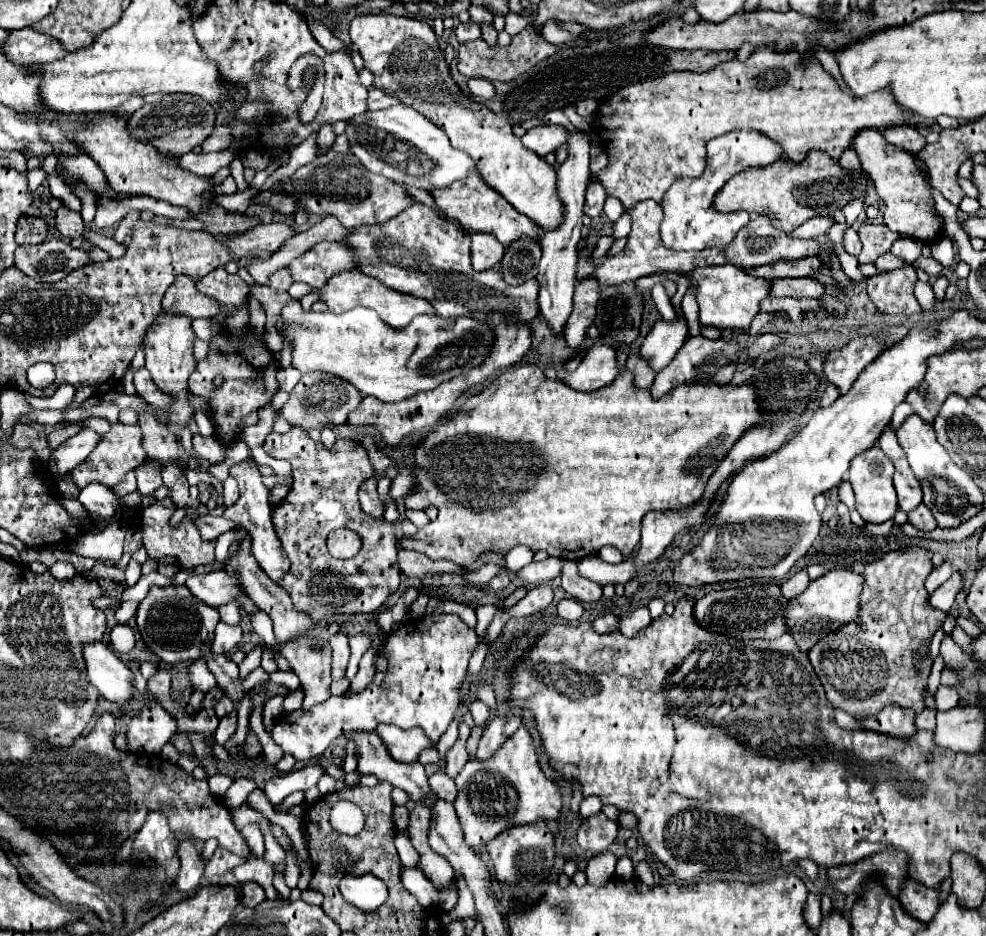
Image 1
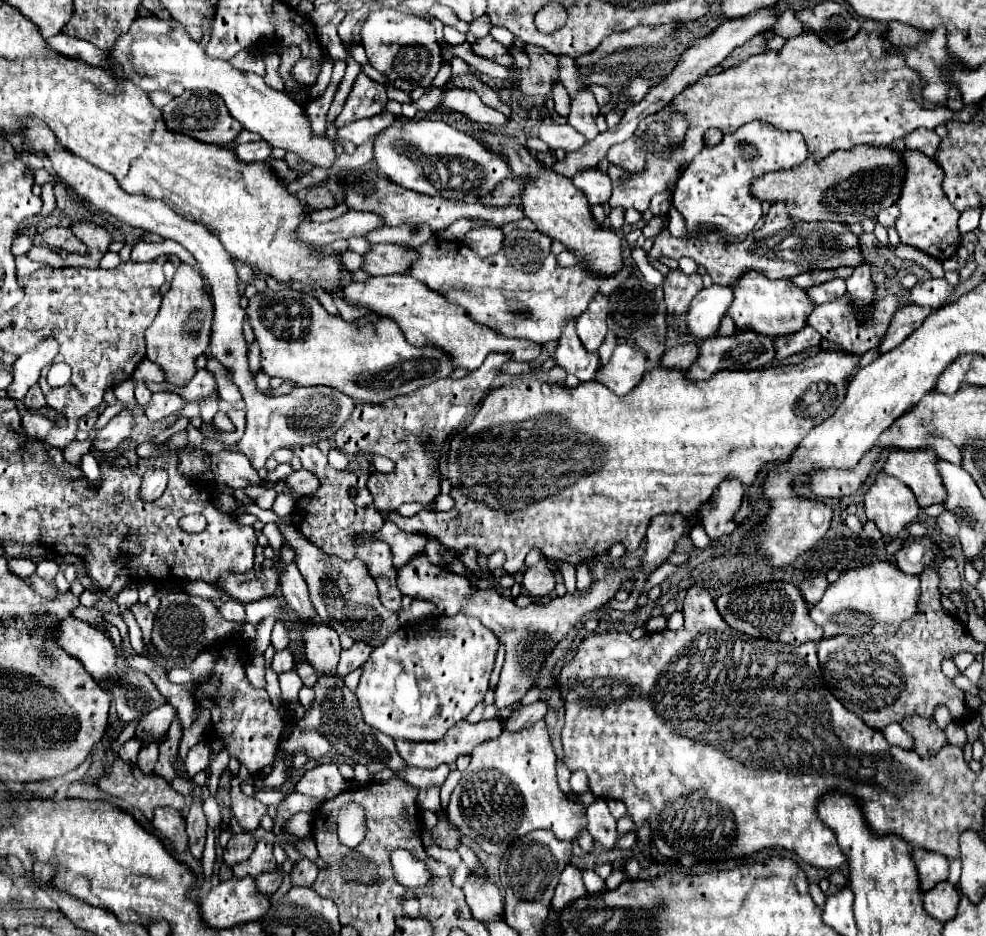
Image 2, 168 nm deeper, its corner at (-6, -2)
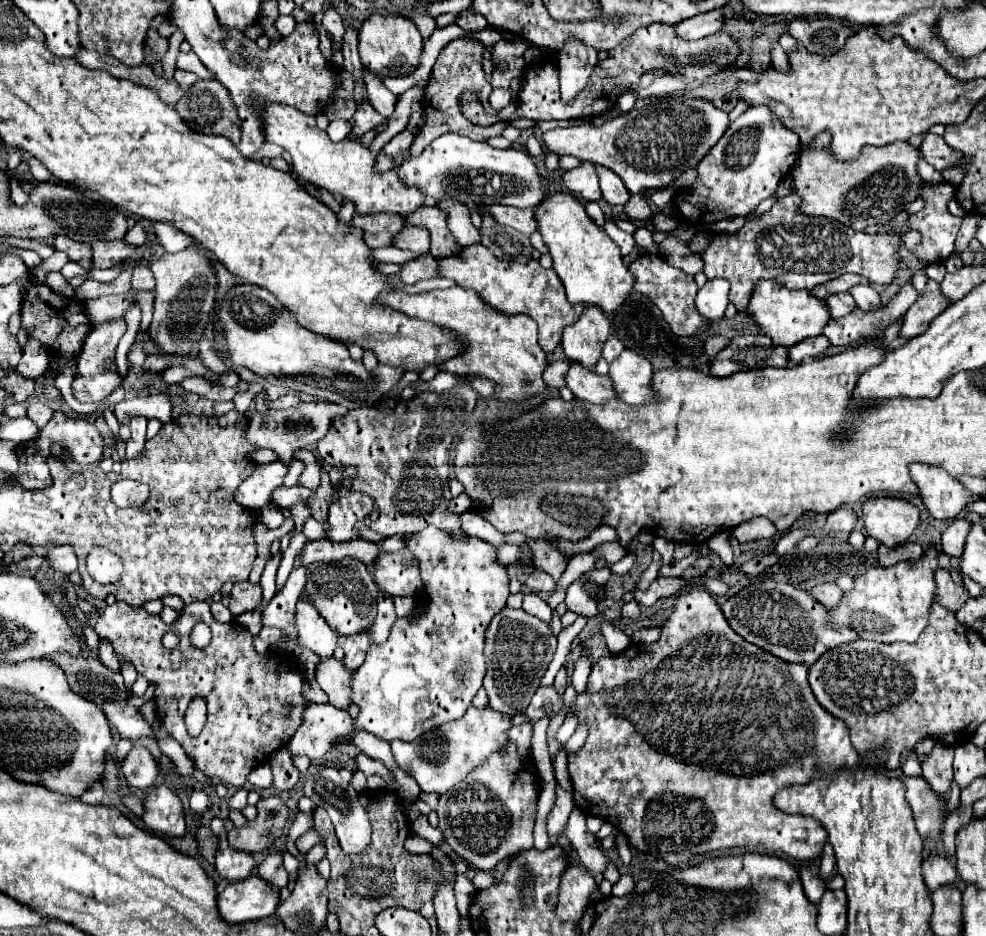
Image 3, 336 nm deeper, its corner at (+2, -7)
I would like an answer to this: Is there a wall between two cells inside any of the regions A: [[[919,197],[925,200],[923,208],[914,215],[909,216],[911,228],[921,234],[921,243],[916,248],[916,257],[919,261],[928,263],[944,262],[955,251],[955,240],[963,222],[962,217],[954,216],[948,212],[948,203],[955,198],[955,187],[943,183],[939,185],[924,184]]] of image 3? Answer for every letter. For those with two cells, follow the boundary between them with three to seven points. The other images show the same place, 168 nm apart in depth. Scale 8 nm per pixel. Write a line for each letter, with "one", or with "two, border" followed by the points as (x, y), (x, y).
A: one

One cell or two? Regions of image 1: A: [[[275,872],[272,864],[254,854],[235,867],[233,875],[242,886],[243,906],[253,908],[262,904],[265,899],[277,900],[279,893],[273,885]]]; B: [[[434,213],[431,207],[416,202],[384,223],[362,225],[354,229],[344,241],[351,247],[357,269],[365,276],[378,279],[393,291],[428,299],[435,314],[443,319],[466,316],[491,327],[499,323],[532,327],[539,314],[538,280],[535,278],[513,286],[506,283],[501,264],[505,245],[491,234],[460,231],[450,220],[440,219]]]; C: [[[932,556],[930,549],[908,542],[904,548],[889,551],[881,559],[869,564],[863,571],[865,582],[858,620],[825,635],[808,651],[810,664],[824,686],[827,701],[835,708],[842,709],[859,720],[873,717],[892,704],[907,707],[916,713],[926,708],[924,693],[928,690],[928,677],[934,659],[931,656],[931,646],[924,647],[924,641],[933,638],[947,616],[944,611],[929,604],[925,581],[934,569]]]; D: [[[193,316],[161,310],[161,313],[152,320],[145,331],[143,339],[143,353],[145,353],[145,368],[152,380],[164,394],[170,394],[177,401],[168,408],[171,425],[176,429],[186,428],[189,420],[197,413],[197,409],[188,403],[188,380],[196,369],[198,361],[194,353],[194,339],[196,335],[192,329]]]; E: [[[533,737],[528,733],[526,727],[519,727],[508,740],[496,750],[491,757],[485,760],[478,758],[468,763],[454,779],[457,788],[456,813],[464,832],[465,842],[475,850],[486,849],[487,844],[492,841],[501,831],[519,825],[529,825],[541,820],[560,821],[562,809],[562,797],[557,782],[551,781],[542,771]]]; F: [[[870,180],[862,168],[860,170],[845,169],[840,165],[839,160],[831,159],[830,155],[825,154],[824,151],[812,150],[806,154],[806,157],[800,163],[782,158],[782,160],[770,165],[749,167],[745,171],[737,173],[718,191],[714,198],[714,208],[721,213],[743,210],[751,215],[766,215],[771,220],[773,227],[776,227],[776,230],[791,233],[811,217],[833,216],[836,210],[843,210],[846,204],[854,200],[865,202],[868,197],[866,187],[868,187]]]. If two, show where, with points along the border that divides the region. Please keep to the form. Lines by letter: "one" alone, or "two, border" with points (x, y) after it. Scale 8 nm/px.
A: two, border (241, 884), (247, 881), (254, 881), (263, 890), (266, 898)
B: two, border (468, 233), (470, 263), (476, 271), (490, 268), (497, 262), (500, 262)
C: one
D: one
E: one
F: one

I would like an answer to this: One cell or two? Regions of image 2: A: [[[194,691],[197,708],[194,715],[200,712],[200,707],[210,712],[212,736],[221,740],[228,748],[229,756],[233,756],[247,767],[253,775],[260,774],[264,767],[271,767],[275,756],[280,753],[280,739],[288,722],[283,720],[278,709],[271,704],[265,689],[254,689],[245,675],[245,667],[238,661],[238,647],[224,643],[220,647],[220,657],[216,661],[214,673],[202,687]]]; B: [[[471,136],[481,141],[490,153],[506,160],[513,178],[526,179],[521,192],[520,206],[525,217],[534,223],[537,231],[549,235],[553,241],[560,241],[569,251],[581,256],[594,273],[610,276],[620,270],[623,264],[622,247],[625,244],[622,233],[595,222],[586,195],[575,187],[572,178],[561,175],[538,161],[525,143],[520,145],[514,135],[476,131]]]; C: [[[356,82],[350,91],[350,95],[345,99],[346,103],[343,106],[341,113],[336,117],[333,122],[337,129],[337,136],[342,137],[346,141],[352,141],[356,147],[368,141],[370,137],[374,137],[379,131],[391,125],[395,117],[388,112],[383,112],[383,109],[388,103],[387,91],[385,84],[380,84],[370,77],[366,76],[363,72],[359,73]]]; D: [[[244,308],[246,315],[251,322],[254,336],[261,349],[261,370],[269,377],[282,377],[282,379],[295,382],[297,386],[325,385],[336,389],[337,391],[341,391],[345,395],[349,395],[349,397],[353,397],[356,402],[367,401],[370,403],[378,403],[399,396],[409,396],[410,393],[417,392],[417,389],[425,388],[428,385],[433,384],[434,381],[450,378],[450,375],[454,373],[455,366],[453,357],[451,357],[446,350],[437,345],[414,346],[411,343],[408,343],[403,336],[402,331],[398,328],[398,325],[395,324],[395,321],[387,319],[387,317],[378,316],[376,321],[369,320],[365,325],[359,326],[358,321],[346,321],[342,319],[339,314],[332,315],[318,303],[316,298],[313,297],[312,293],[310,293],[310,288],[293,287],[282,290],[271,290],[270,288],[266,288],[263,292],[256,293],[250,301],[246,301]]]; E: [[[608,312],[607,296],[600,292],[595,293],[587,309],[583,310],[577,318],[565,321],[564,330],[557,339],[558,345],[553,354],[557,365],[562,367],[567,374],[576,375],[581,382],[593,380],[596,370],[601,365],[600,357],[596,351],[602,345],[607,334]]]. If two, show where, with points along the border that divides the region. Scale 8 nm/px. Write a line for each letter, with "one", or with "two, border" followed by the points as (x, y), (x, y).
A: one
B: one
C: two, border (382, 112), (349, 122), (337, 130)
D: one
E: two, border (577, 318), (574, 326), (578, 339), (584, 347), (595, 352)

